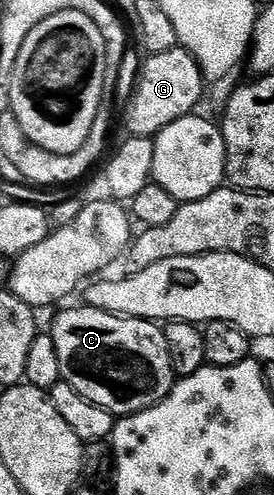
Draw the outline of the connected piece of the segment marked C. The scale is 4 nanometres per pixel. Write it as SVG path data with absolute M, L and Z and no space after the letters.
M85 303L79 305L79 309L64 310L55 319L52 328L62 380L84 395L84 399L104 407L104 411L108 411L115 419L130 417L133 413L160 404L172 391L176 380L163 326L152 321L142 321L139 317L118 317L103 309L93 309Z

